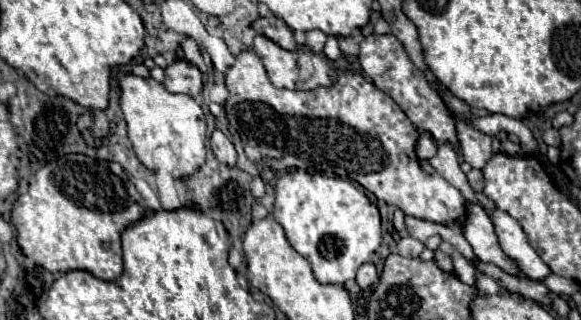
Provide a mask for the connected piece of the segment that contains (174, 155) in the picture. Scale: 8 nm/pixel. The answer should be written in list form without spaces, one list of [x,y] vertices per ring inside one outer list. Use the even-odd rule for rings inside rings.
[[[117,73],[119,83],[119,105],[127,121],[129,141],[133,143],[139,161],[151,169],[173,169],[175,179],[193,175],[197,167],[205,163],[205,115],[201,105],[189,95],[169,93],[161,83],[147,77],[137,77],[133,73]]]

